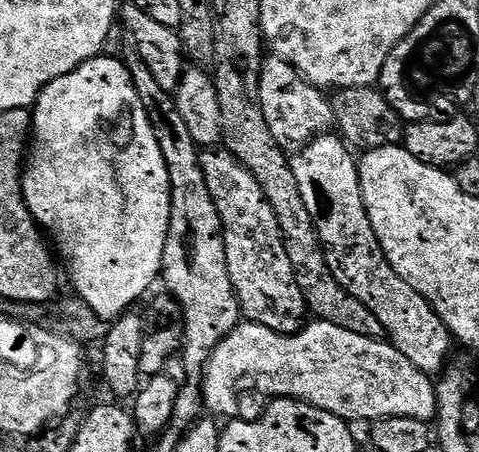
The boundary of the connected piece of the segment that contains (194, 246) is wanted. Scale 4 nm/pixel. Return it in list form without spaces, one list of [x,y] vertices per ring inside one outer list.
[[[137,57],[128,58],[126,65],[137,89],[137,97],[141,97],[141,105],[153,125],[157,145],[161,145],[161,157],[165,157],[165,165],[169,169],[171,220],[165,241],[161,279],[167,282],[166,290],[183,310],[181,359],[183,355],[183,363],[188,371],[187,379],[191,383],[184,382],[180,386],[169,424],[170,430],[182,433],[204,414],[203,393],[199,384],[203,369],[216,345],[234,327],[239,326],[241,312],[235,290],[229,281],[221,217],[217,213],[217,205],[213,205],[213,197],[209,197],[205,173],[201,173],[200,148],[195,146],[193,137],[189,137],[189,128],[185,126],[185,121],[181,121],[181,113],[177,113],[172,92],[161,89],[153,73],[149,73],[149,69],[145,69]]]

